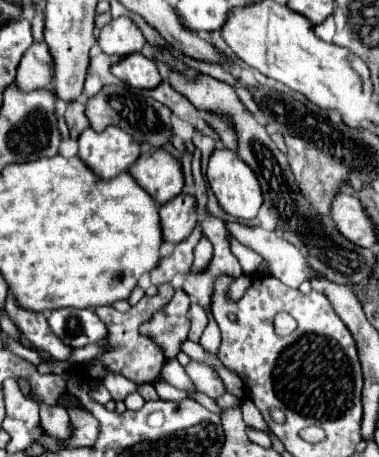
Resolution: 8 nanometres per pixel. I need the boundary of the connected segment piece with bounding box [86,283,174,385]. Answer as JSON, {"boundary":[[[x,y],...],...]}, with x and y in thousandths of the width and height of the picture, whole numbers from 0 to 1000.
{"boundary":[[[449,619],[422,624],[417,632],[422,632],[417,646],[406,646],[406,650],[375,650],[338,685],[317,685],[317,681],[306,681],[290,667],[248,676],[253,689],[280,707],[285,737],[274,742],[274,759],[280,759],[274,772],[264,772],[259,781],[248,781],[248,794],[227,807],[227,829],[269,834],[296,812],[296,816],[317,816],[317,821],[338,825],[359,842],[375,842],[375,838],[401,838],[422,821],[422,803],[433,794],[433,768],[396,737],[385,737],[385,733],[369,729],[369,711],[385,707],[385,702],[396,702],[406,685],[417,685],[422,676],[433,676],[433,667],[459,646],[459,628]]]}

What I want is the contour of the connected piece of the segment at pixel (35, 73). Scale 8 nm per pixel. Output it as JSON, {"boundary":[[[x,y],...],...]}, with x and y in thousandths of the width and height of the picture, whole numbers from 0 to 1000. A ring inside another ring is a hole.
{"boundary":[[[84,94],[53,133],[53,164],[63,177],[47,177],[53,195],[111,195],[137,182],[142,168],[142,125],[121,94]]]}

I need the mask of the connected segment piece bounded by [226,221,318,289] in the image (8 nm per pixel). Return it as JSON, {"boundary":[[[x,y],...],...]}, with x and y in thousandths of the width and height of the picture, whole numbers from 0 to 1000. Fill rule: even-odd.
{"boundary":[[[602,484],[596,501],[633,532],[665,540],[697,562],[712,597],[723,597],[749,624],[786,632],[802,611],[823,611],[839,597],[823,589],[813,567],[792,554],[786,540],[734,519],[728,505],[702,505],[691,497],[654,497],[623,484]]]}

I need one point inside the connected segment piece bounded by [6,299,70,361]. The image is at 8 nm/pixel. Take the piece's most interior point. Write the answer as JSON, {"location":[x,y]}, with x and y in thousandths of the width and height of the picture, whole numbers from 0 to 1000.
{"location":[92,718]}

